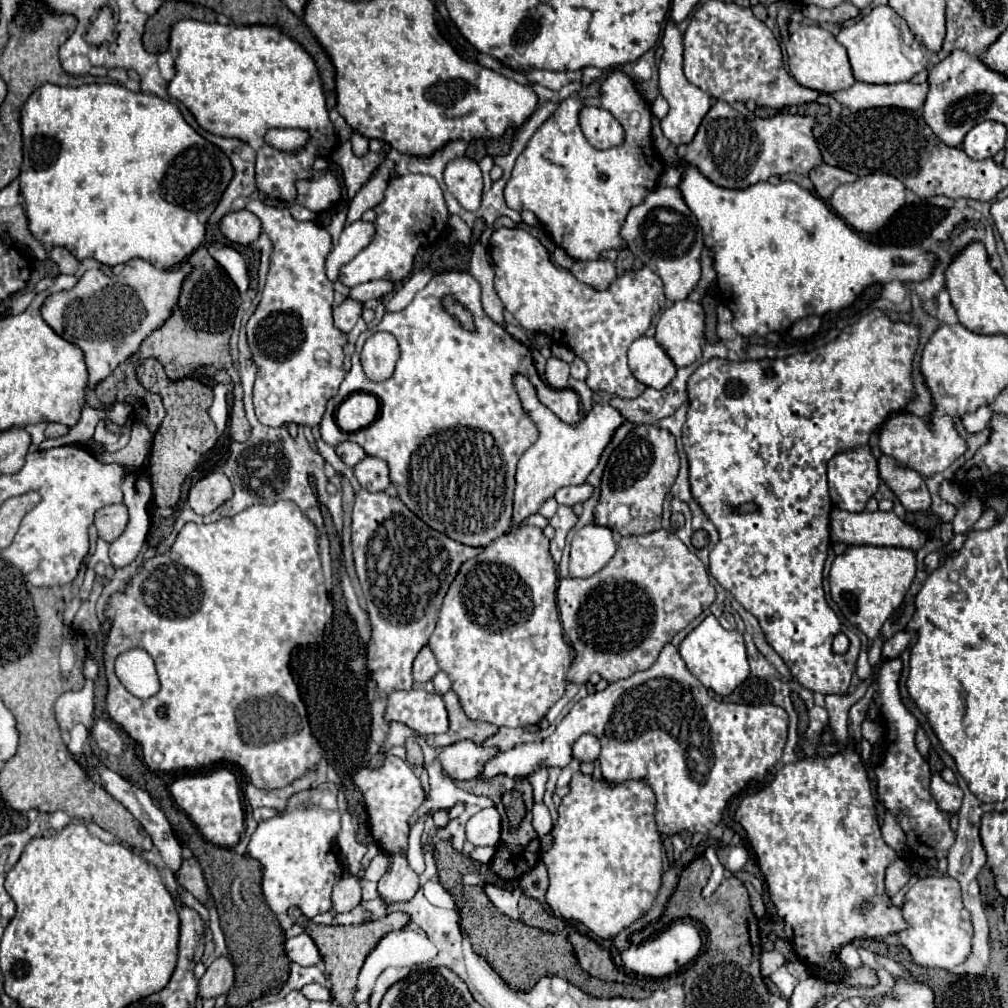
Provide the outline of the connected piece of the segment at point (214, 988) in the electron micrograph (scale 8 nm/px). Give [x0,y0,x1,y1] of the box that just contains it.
[199,957,233,999]

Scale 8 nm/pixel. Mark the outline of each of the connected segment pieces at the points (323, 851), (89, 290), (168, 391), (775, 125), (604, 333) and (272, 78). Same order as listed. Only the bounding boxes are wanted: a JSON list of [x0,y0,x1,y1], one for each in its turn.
[[247,783,341,917],[41,259,191,387],[137,359,215,507],[677,101,823,189],[489,227,665,399],[169,19,337,201]]

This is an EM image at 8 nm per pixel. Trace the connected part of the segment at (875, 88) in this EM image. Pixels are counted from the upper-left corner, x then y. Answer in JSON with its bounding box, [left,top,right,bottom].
[831,81,927,111]

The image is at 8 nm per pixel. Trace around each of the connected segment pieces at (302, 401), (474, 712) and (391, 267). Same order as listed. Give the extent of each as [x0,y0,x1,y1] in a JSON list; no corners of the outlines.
[[245,201,347,427],[429,525,571,727],[339,175,449,287]]

